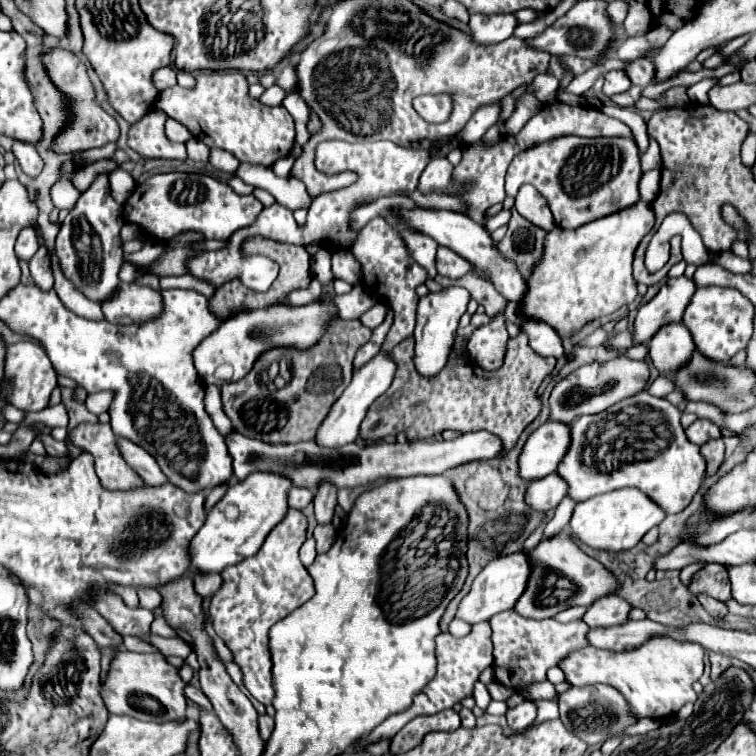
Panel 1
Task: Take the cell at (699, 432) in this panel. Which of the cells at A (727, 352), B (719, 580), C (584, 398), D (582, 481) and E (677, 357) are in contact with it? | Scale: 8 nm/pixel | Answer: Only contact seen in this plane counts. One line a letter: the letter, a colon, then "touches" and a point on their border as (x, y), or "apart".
A: apart
B: apart
C: apart
D: touches (689, 439)
E: apart

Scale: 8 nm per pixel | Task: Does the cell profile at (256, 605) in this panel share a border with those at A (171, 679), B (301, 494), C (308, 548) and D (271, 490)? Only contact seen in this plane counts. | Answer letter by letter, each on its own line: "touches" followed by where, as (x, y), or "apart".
A: apart
B: touches (295, 508)
C: touches (299, 556)
D: touches (261, 544)

